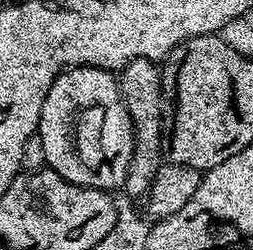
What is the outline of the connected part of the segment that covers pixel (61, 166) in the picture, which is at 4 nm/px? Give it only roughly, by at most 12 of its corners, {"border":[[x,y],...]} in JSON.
{"border":[[116,75],[53,80],[37,137],[78,186],[127,181],[135,129]]}

